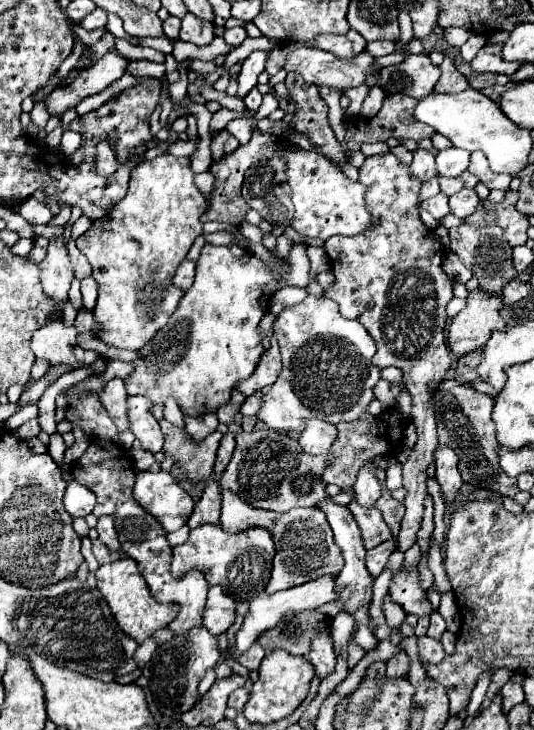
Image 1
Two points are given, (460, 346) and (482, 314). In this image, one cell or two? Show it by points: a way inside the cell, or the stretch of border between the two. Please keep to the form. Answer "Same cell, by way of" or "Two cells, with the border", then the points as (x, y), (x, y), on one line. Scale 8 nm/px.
Same cell, by way of (473, 343)

